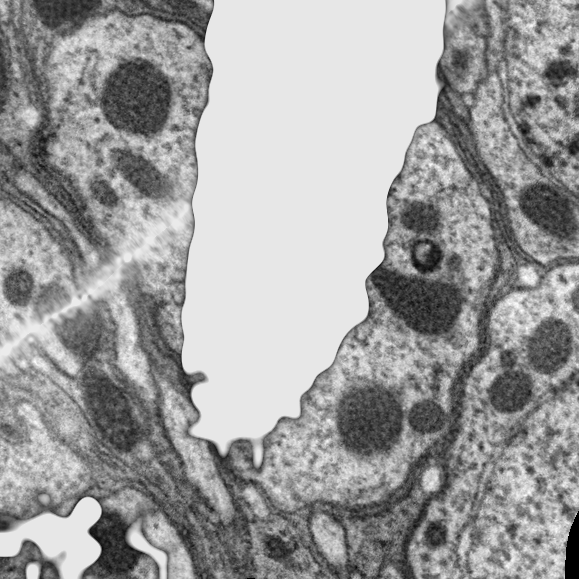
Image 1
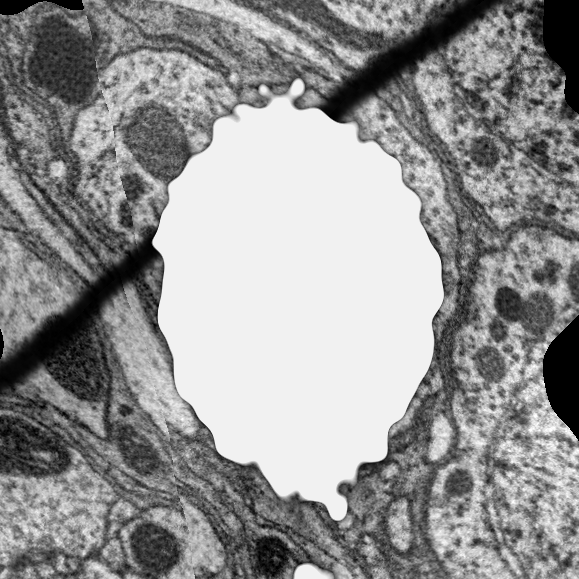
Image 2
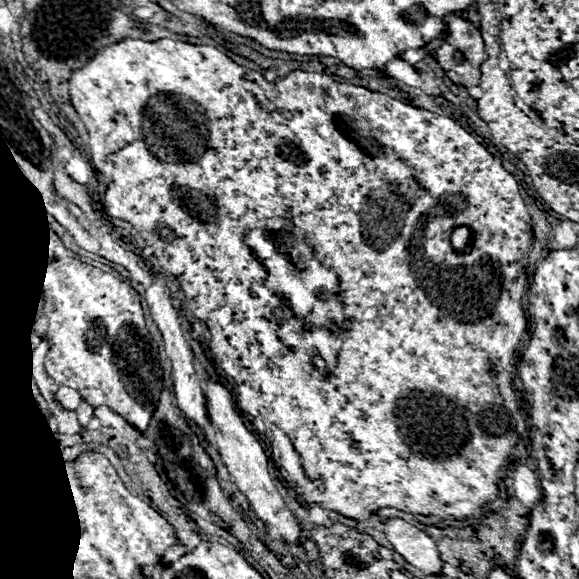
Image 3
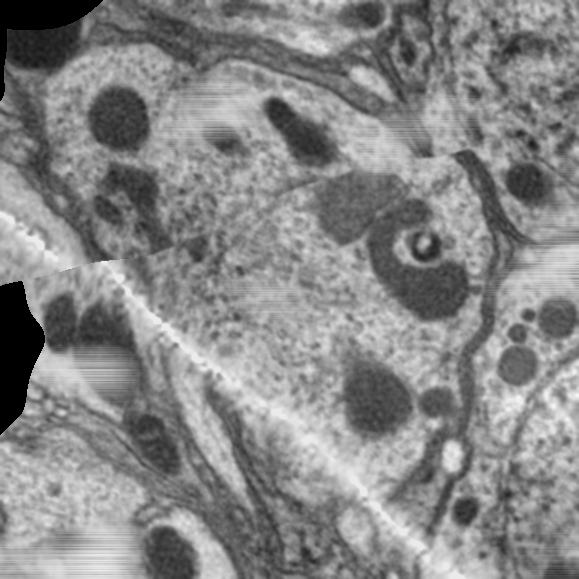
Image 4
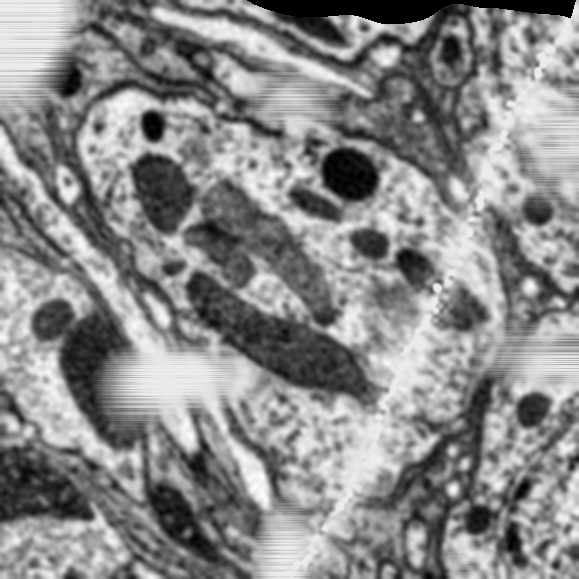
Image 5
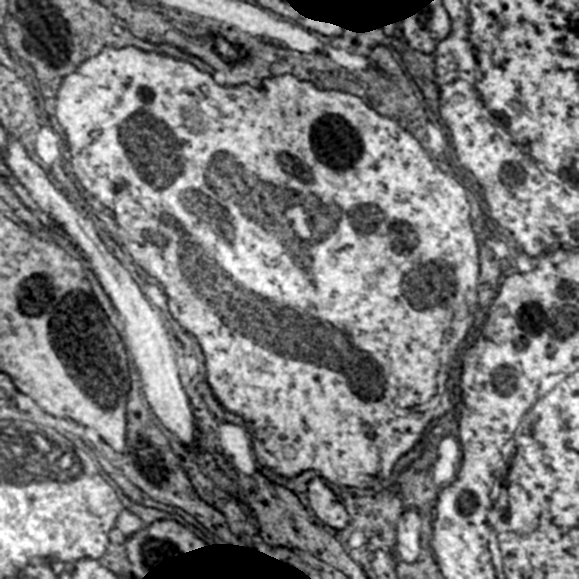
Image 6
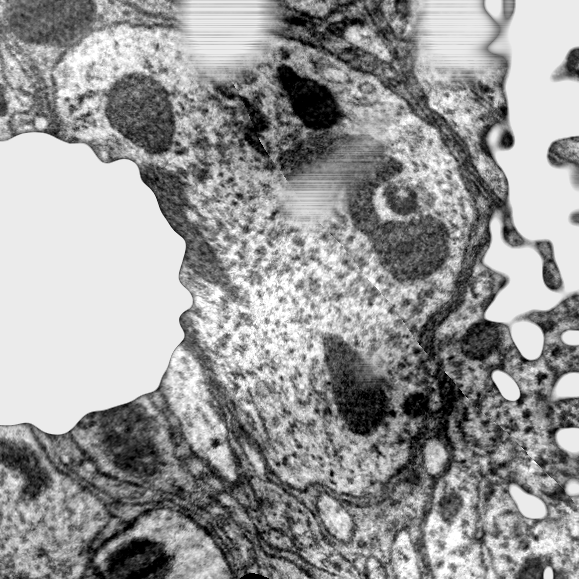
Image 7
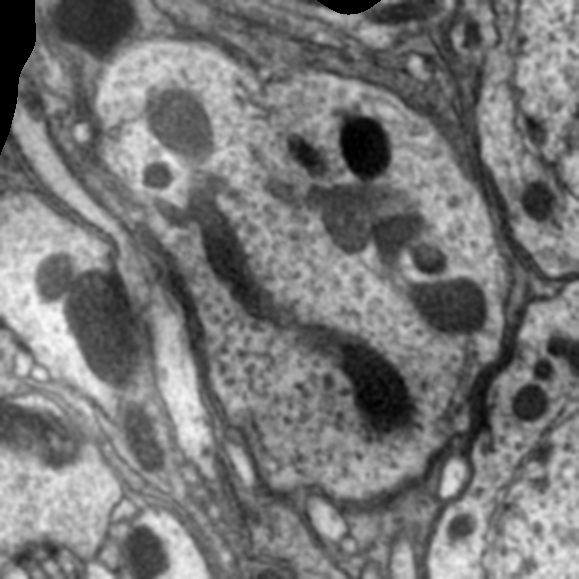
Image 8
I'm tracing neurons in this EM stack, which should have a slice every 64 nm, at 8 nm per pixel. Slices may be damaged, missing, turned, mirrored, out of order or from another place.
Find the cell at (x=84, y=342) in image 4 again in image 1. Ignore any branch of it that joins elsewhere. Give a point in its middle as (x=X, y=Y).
(x=20, y=288)

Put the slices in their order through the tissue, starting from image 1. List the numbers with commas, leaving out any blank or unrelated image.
1, 3, 4, 7, 8, 2, 6, 5

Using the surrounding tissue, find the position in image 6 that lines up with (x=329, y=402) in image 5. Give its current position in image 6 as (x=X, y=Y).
(x=320, y=376)

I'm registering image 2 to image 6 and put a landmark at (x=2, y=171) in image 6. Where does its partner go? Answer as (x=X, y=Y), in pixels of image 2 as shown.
(x=12, y=190)

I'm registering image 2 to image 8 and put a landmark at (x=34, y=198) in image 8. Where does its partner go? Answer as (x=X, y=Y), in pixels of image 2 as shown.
(x=9, y=239)

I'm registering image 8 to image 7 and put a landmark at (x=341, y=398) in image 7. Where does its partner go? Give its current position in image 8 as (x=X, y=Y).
(x=361, y=404)

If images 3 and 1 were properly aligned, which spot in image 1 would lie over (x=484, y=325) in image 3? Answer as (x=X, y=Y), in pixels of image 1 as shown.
(x=438, y=335)

